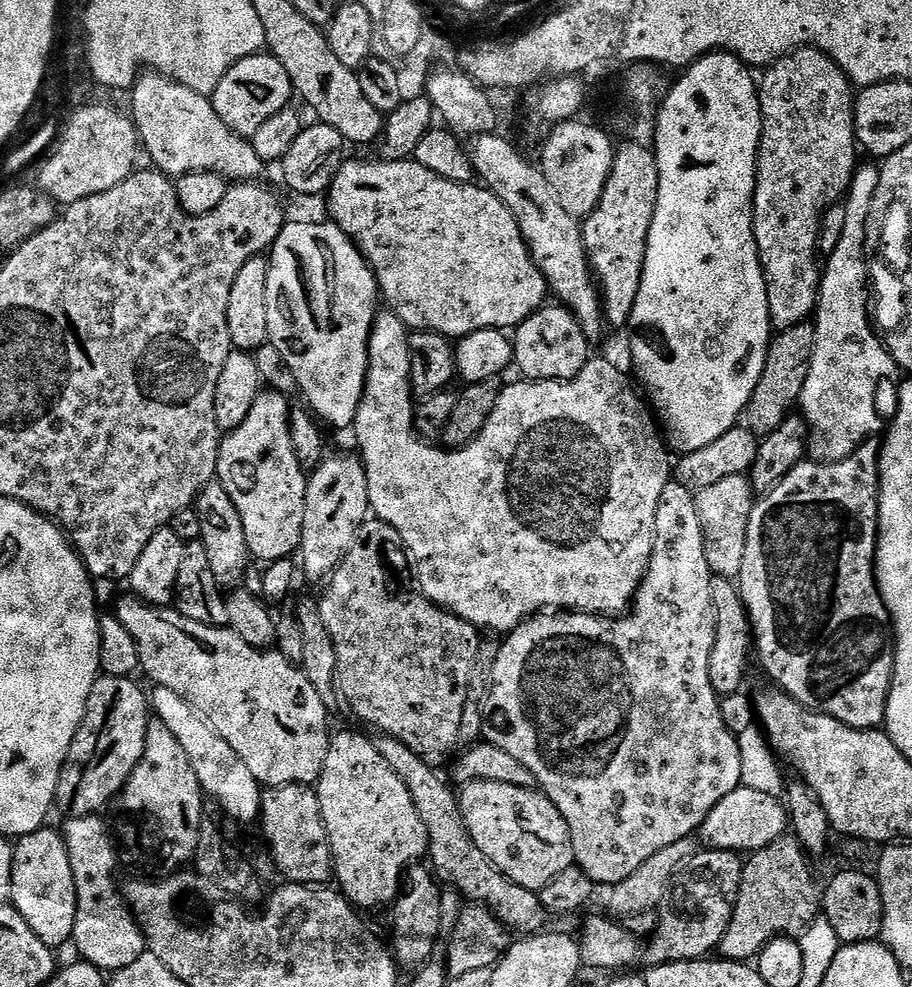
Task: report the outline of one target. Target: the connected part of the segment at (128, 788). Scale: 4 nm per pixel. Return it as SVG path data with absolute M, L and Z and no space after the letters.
M152 718L146 730L146 746L138 766L124 783L122 801L132 812L149 812L164 827L164 832L176 843L176 856L191 861L200 845L200 824L204 821L206 793L200 787L198 774L182 750L182 742L174 738L170 726Z

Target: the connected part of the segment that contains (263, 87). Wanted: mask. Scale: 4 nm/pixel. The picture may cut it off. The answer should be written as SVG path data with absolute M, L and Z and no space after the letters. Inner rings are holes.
M261 50L252 56L242 58L218 82L210 97L214 110L230 130L240 136L251 138L254 130L266 122L266 118L274 118L282 109L293 103L294 93L290 74L286 74L286 66L278 62L278 58L267 50Z

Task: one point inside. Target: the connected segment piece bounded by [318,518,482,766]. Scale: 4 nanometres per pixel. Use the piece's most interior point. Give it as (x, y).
(405, 663)

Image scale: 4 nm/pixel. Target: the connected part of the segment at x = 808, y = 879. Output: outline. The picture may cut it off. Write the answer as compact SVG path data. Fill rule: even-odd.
M791 834L779 836L770 846L751 853L744 860L744 873L738 890L738 898L734 906L734 914L730 918L730 926L720 940L719 955L726 960L752 962L770 941L780 937L799 938L811 924L815 923L822 912L822 884L816 881L812 873L813 861Z

